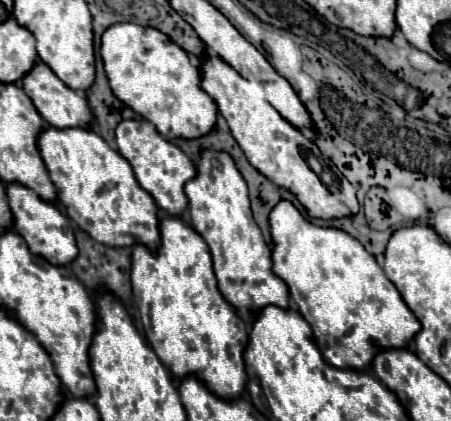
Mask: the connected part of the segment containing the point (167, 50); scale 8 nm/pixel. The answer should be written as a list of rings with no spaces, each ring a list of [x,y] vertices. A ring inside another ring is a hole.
[[[114,23],[102,33],[100,55],[114,95],[154,123],[162,137],[196,139],[214,127],[216,103],[200,87],[200,69],[190,63],[184,49],[160,31],[136,23]]]

